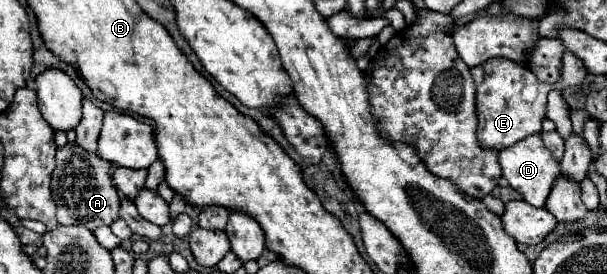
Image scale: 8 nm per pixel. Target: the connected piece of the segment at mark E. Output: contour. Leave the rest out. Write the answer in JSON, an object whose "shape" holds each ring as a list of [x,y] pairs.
{"shape":[[[491,59],[471,69],[477,87],[477,139],[481,147],[503,149],[517,141],[539,133],[541,123],[547,117],[547,93],[553,89],[533,77],[523,65],[509,59]]]}

